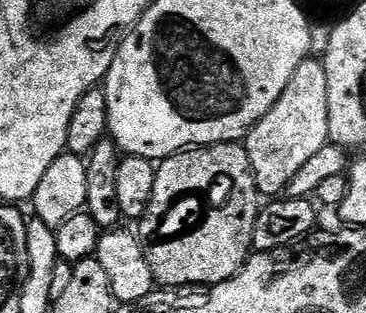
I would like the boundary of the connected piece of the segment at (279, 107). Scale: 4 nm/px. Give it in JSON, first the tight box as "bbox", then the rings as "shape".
{"bbox":[243,57,330,197],"shape":[[[309,57],[294,69],[290,85],[282,89],[282,97],[248,130],[243,140],[250,157],[250,169],[261,196],[276,197],[287,192],[298,169],[330,142],[328,137],[328,106],[326,105],[326,69],[319,58]]]}

